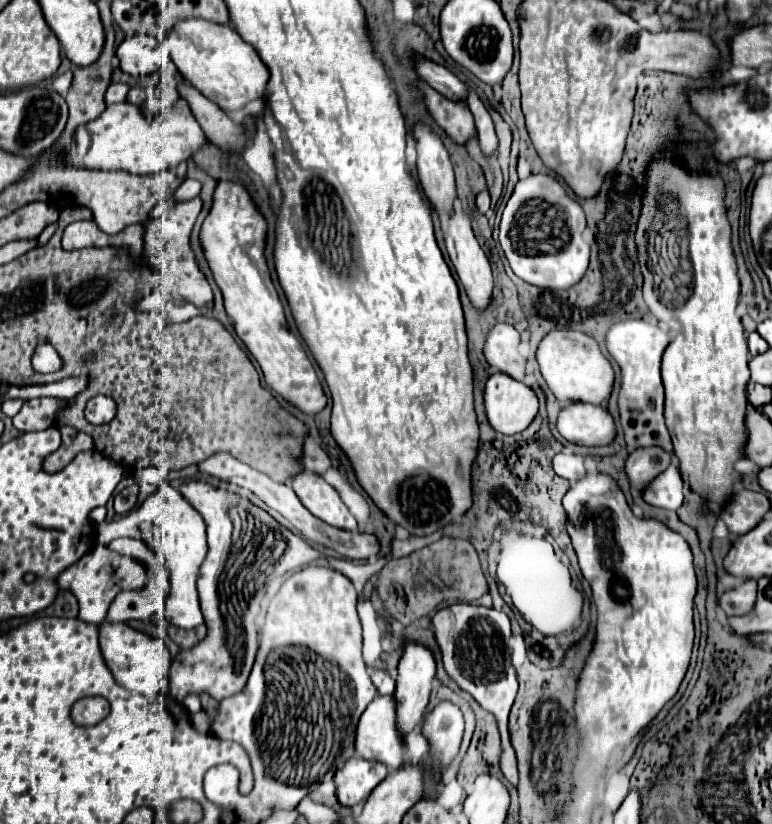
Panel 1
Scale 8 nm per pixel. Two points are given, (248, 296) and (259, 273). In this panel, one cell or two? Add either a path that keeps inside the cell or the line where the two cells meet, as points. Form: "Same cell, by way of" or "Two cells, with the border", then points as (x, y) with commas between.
Same cell, by way of (255, 287)

